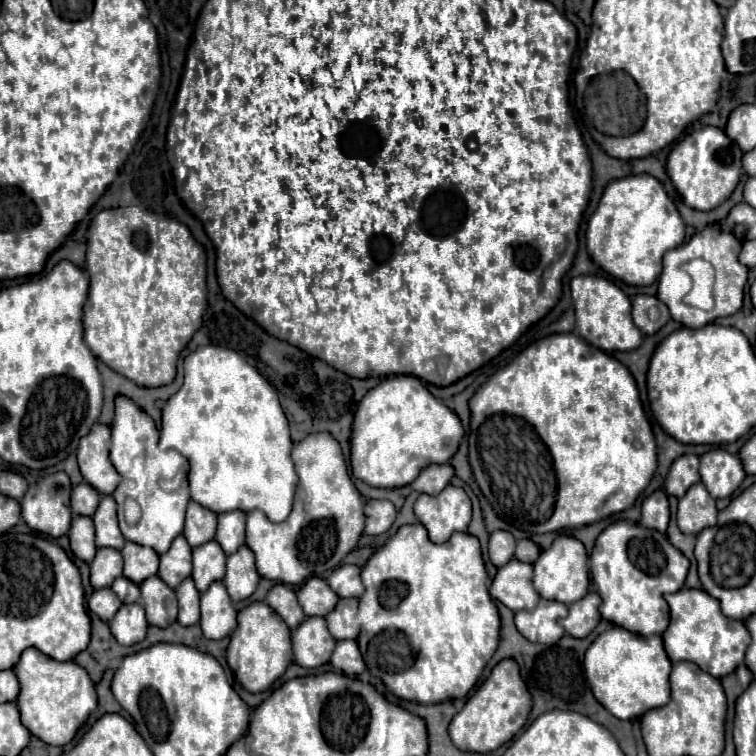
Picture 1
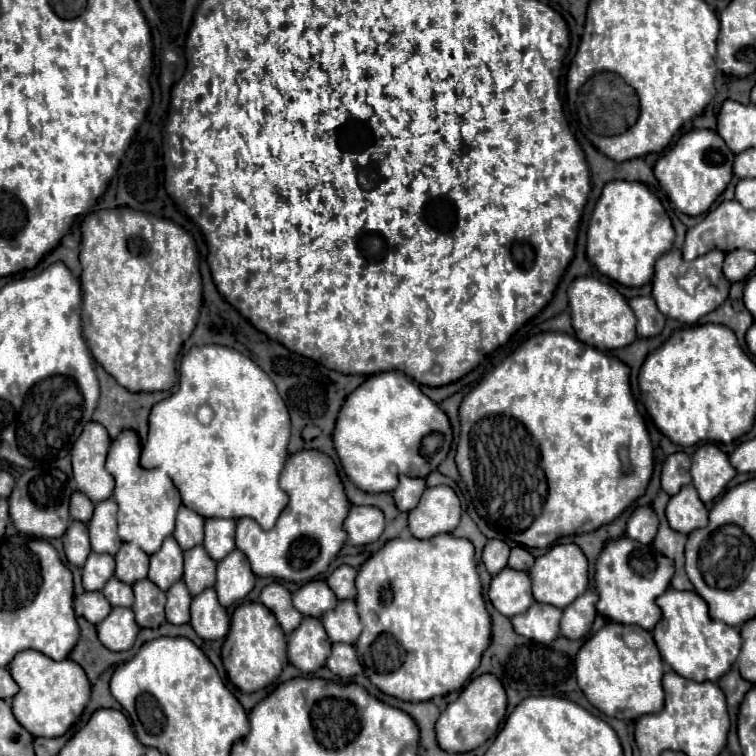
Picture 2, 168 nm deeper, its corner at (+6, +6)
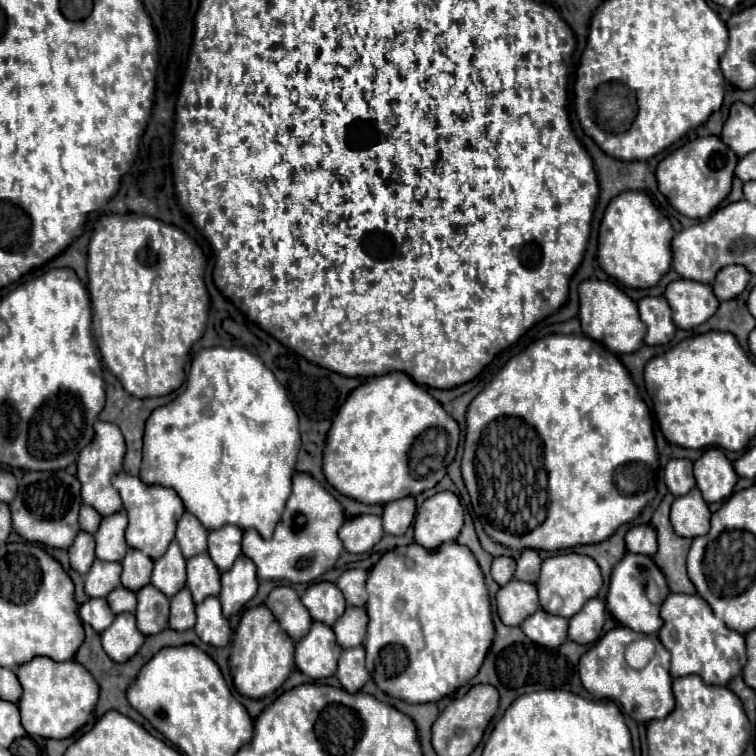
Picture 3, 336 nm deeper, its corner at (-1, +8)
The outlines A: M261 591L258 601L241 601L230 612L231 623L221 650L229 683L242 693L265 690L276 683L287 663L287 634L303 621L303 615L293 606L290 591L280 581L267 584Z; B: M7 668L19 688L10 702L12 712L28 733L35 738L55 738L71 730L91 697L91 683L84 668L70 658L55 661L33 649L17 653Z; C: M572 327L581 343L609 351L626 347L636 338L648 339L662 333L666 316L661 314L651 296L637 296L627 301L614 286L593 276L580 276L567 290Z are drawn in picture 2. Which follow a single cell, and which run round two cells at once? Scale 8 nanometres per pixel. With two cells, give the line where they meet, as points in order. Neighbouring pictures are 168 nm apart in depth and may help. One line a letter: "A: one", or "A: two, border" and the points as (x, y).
A: two, border (257, 601), (261, 602), (271, 612), (286, 634)
B: one
C: two, border (628, 301), (628, 305), (636, 319), (637, 337)

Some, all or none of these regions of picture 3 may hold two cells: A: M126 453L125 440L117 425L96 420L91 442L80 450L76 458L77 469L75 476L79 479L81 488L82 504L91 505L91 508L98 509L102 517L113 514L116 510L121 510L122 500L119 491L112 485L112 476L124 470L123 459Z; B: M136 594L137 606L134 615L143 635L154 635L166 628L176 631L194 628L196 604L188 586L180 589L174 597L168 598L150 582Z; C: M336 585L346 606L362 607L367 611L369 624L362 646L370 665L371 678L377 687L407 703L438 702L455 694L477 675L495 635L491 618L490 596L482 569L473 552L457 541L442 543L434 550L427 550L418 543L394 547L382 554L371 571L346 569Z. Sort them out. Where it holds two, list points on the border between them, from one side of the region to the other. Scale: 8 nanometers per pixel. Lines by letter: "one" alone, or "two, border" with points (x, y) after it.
A: one
B: two, border (170, 598), (169, 613), (168, 627)
C: two, border (368, 572), (364, 585), (367, 594), (364, 607)

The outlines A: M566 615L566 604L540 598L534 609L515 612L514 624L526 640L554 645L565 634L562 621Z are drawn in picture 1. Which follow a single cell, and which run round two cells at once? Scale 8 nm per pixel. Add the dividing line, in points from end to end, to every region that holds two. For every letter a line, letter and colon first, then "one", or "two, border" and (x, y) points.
A: one

